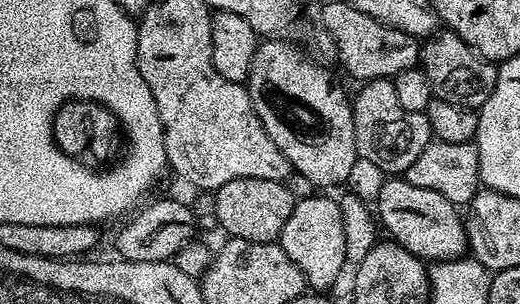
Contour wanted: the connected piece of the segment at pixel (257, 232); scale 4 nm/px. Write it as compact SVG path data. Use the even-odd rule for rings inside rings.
M233 178L233 182L225 182L225 186L214 189L213 195L217 202L219 228L227 231L228 237L266 244L278 241L297 199L286 183L265 178Z

